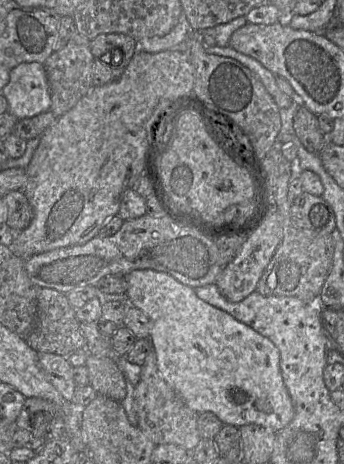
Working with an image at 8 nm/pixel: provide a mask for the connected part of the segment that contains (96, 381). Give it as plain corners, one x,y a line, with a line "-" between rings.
89,354
85,366
90,385
98,395
121,402
126,395
125,376
116,361
109,357

